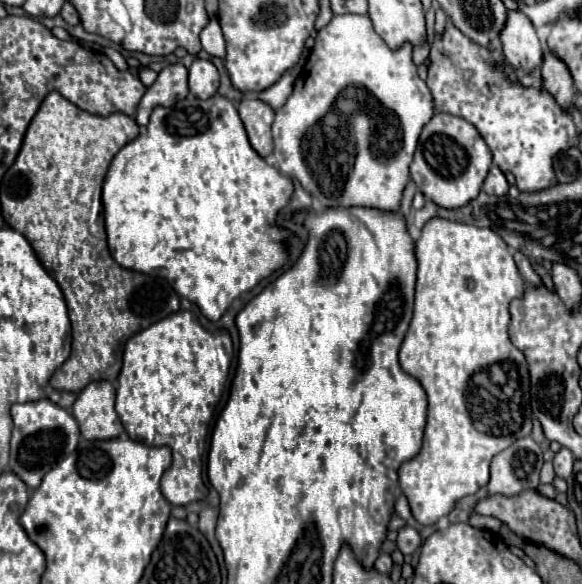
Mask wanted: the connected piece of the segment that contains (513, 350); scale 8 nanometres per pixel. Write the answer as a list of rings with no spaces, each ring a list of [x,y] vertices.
[[[431,219],[429,223],[425,223],[419,241],[415,243],[415,257],[417,257],[417,293],[415,293],[415,309],[413,309],[413,319],[411,319],[411,327],[403,339],[403,345],[399,349],[399,363],[401,369],[409,375],[413,375],[425,389],[427,397],[429,397],[429,415],[427,415],[427,427],[425,427],[425,435],[423,435],[423,447],[419,451],[419,455],[415,455],[413,459],[405,461],[399,467],[399,485],[403,489],[403,493],[409,499],[413,517],[421,523],[421,525],[433,525],[437,523],[437,519],[441,519],[443,515],[447,515],[455,503],[465,497],[465,495],[473,495],[479,487],[487,485],[489,481],[489,463],[491,459],[507,449],[509,445],[513,445],[517,439],[531,435],[533,429],[533,411],[531,411],[531,379],[529,379],[529,365],[525,355],[511,343],[509,337],[509,323],[511,323],[511,313],[509,313],[509,305],[513,299],[523,297],[525,293],[525,281],[513,261],[511,249],[507,247],[507,243],[503,243],[503,239],[499,239],[499,235],[495,235],[495,231],[491,229],[481,229],[475,225],[465,225],[465,223],[455,223],[455,221],[447,221],[447,219]]]

